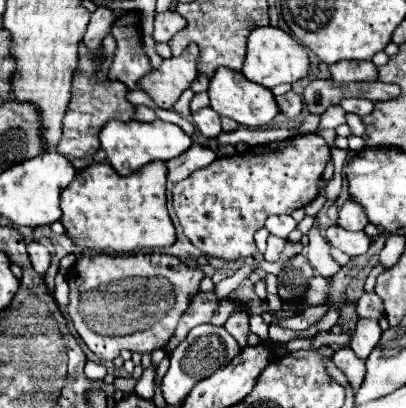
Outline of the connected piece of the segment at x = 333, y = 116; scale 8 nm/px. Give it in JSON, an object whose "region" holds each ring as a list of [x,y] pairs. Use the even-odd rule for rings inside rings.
{"region":[[[332,106],[330,110],[326,110],[322,116],[320,116],[320,126],[318,130],[328,130],[328,128],[336,128],[340,124],[344,124],[344,108],[342,106]]]}

